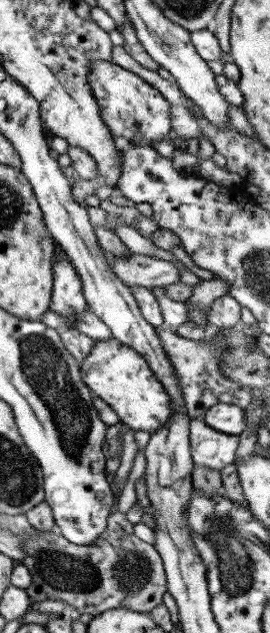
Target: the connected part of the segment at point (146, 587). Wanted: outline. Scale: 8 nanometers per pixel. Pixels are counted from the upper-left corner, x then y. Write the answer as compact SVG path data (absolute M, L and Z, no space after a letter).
M122 512L111 513L108 517L106 530L88 546L72 544L72 542L68 541L67 538L64 538L64 536L62 536L58 531L36 530L36 528L32 528L30 538L26 538L26 540L24 540L24 553L26 553L26 556L22 558L20 564L26 565L26 567L30 569L30 574L32 575L32 582L30 583L30 586L25 588L30 603L43 602L44 600L64 600L68 605L76 608L80 614L87 612L93 614L93 616L96 616L105 610L117 609L120 607L128 607L130 610L149 613L150 610L156 608L156 606L163 604L163 594L168 591L165 568L163 566L163 560L160 553L156 550L154 545L144 542L136 536L134 533L134 525L128 521L126 514Z

